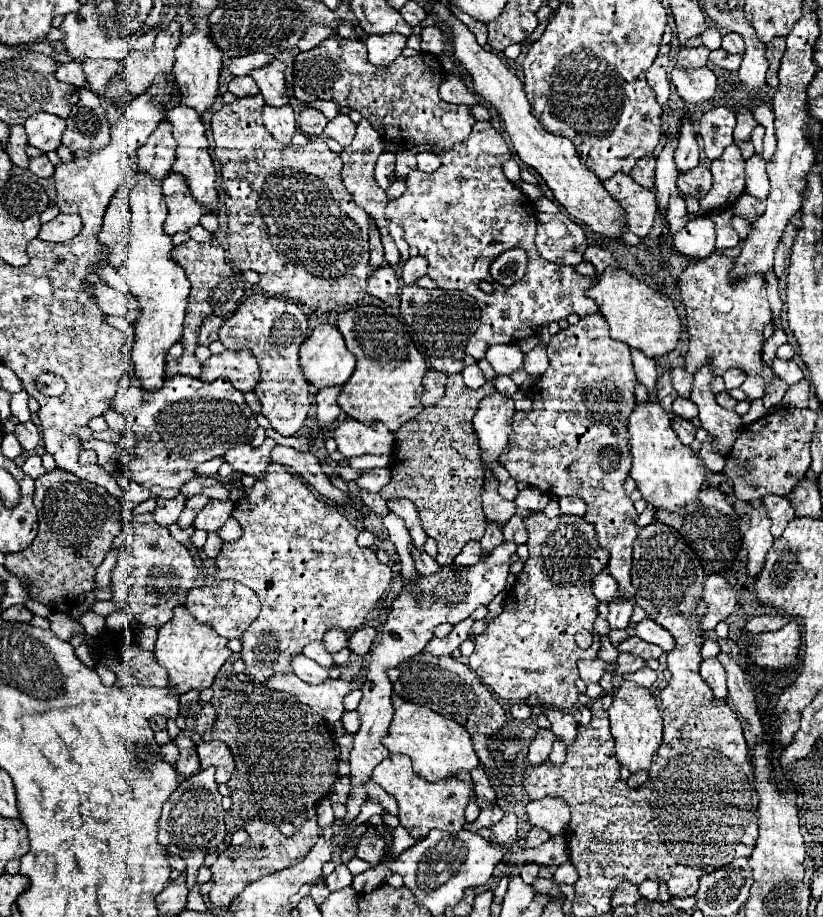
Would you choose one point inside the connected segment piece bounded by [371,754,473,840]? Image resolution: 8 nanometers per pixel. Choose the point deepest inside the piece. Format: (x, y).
(423, 805)

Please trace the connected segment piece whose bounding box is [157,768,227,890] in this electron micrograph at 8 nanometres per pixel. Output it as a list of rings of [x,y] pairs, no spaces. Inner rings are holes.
[[[205,768],[187,780],[183,780],[177,790],[163,804],[163,814],[159,818],[157,840],[169,854],[177,854],[187,862],[187,887],[191,890],[197,882],[197,870],[203,866],[203,860],[209,852],[215,852],[217,846],[225,840],[225,816],[227,812],[221,806],[221,792],[215,780],[215,768]]]

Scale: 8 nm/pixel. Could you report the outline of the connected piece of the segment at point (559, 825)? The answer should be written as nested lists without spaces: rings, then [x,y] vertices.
[[[557,796],[530,801],[526,811],[529,824],[537,828],[545,828],[551,836],[563,834],[569,824],[569,806]]]

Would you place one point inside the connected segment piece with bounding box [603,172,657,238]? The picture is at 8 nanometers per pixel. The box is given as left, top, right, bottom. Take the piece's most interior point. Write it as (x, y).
(638, 203)

